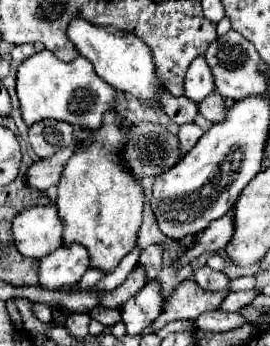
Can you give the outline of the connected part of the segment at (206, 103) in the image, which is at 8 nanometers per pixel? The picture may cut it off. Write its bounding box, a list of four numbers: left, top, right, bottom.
[200,91,228,123]

